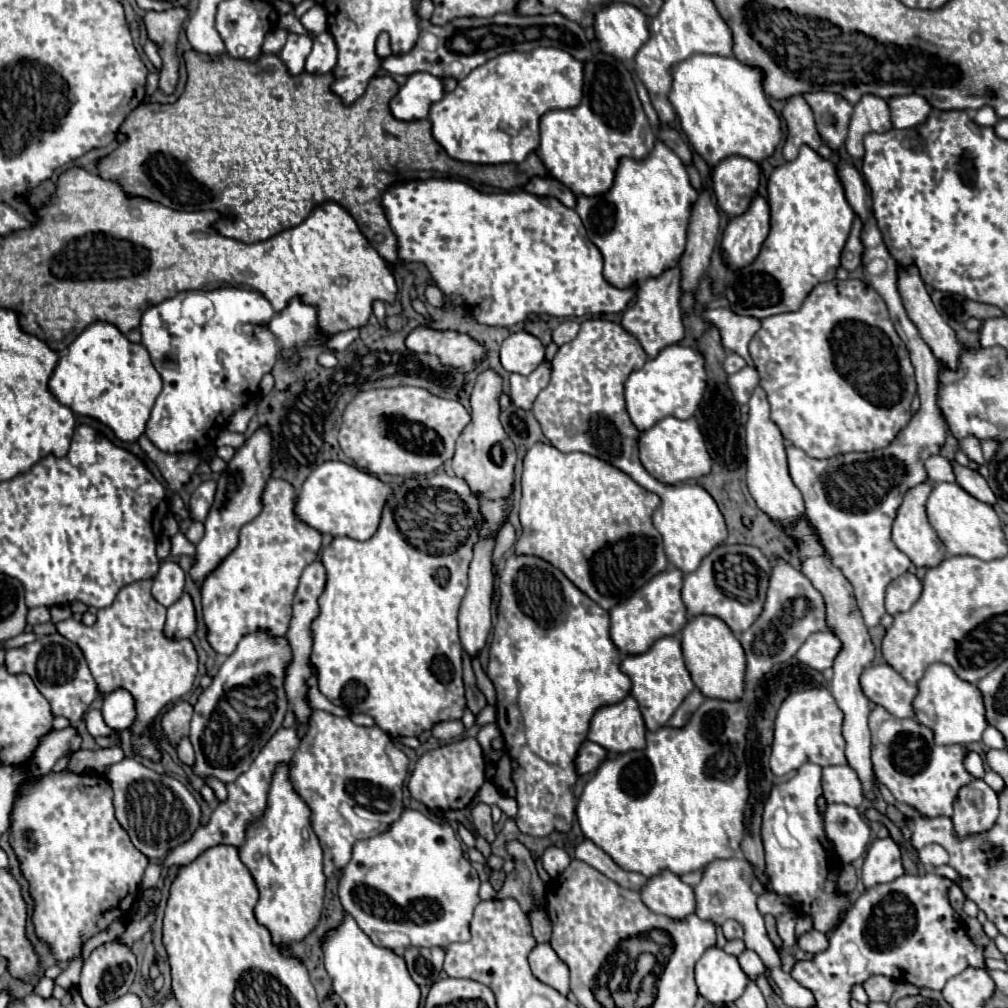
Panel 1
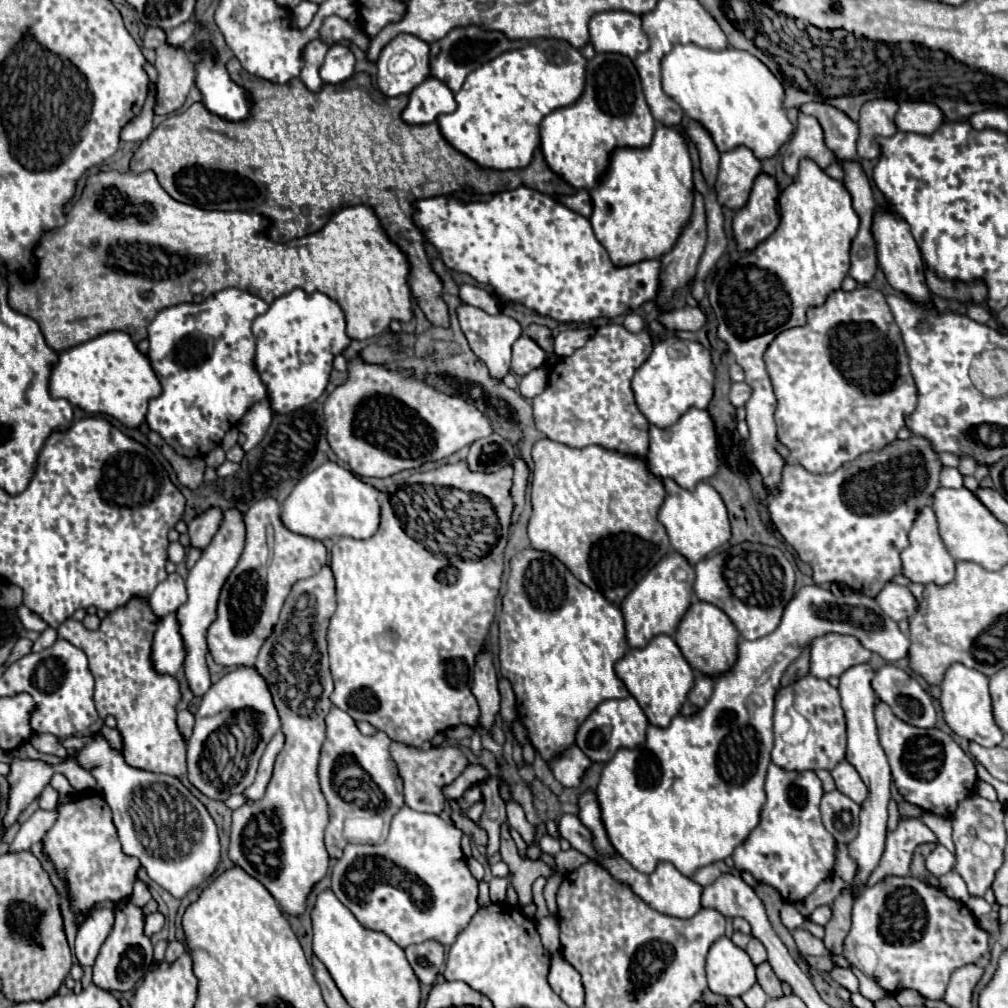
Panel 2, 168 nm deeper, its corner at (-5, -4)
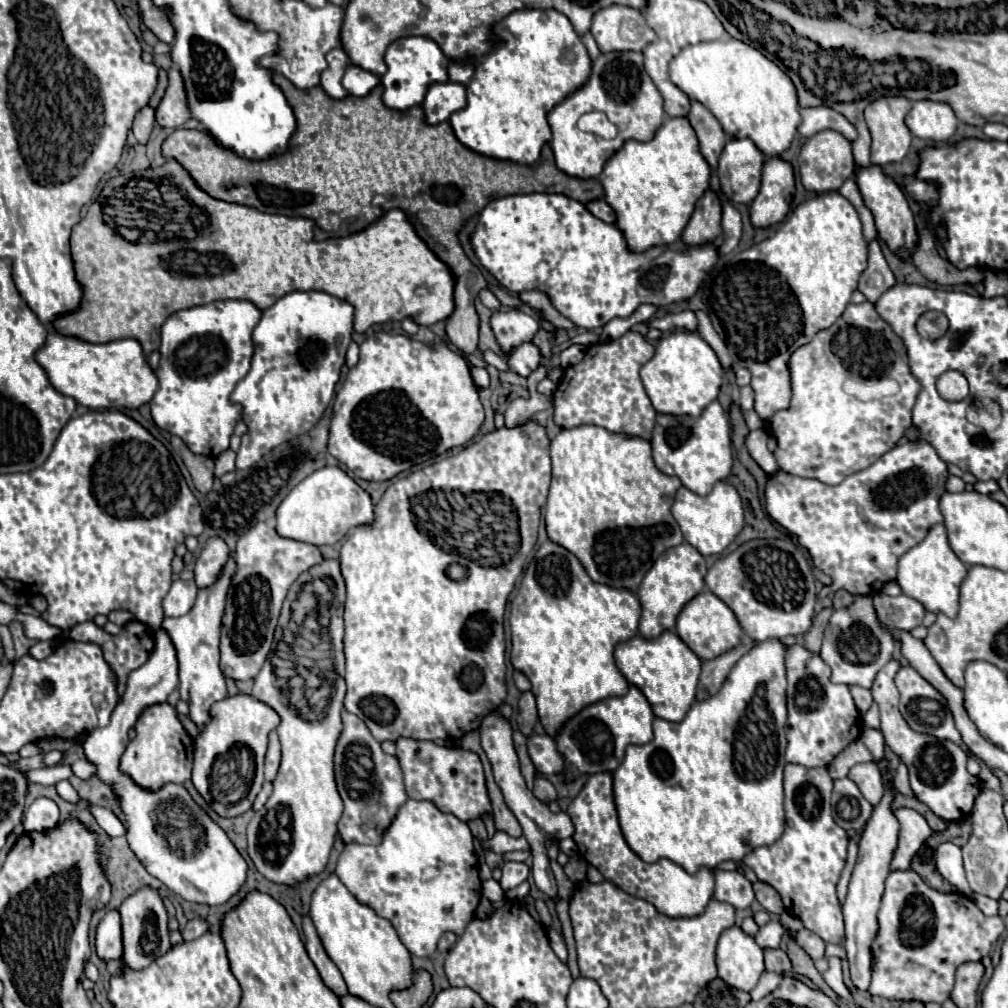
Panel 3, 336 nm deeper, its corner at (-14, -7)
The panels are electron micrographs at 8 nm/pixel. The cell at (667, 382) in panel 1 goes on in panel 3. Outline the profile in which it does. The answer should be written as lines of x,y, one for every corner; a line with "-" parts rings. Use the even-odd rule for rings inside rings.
674,331
656,343
654,357
640,369
644,389
658,413
698,417
718,397
722,365
712,347
696,331

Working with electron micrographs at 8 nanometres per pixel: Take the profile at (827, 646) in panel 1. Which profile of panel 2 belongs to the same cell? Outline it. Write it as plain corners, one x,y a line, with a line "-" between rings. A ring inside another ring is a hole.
825,634
811,644
811,676
815,678
841,676
847,668
869,660
871,652
853,636

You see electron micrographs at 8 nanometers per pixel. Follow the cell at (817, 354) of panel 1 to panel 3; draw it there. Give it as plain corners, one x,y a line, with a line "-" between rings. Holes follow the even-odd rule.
868,301
860,303
860,305
850,303
844,309
842,317
830,329
820,331
808,345
796,349
792,353
792,357
790,357
790,373
792,373
792,401
790,401
790,407
784,409
784,411
776,411
772,415
772,419
770,419
770,433
772,433
772,437
776,439
776,445
778,445
776,451
774,451
774,457
776,457
776,463
778,463
780,471
786,471
786,473
798,475
798,477
806,477
806,479
818,479
818,481
822,481
826,485
838,485
848,475
870,467
886,451
894,449
898,439
912,425
912,407
914,407
914,401
916,401
916,397
920,393
920,381
912,375
912,371
908,367
908,353
906,353
906,347
904,347
902,339
892,331
892,327
886,321
880,319
874,305
868,303

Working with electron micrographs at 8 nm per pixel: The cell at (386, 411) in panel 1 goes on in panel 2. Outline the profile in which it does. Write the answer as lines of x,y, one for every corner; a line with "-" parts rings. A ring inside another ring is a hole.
359,356
349,362
349,380
329,394
325,402
325,422
327,440
333,452
351,466
353,474
365,478
387,478
403,470
421,468
425,462
439,462
493,432
487,418
463,398
441,394
421,382
401,378
397,372
383,370
377,364
365,364

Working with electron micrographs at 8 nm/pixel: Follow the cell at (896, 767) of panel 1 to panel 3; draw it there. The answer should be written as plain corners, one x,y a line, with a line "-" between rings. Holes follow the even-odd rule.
896,659
886,663
884,669
878,673
874,687
872,687
874,701
880,707
882,735
886,739
886,745
908,765
910,787
912,787
914,795
922,803
926,803
936,817
950,821
950,823
962,821
970,815
974,799
980,793
982,783
978,777
974,777
966,771
968,755
964,749
960,749
952,741
942,741
942,739
930,737
930,735
922,735
908,727
908,723
904,721
904,717
898,711
898,689
894,685
894,675
898,673
900,667
902,667
902,663

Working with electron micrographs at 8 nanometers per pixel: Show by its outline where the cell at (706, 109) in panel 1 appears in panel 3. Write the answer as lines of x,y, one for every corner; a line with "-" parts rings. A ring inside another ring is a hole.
738,39
684,47
670,63
670,81
690,99
704,103
716,115
728,137
752,139
766,157
784,153
800,125
794,83
776,63

